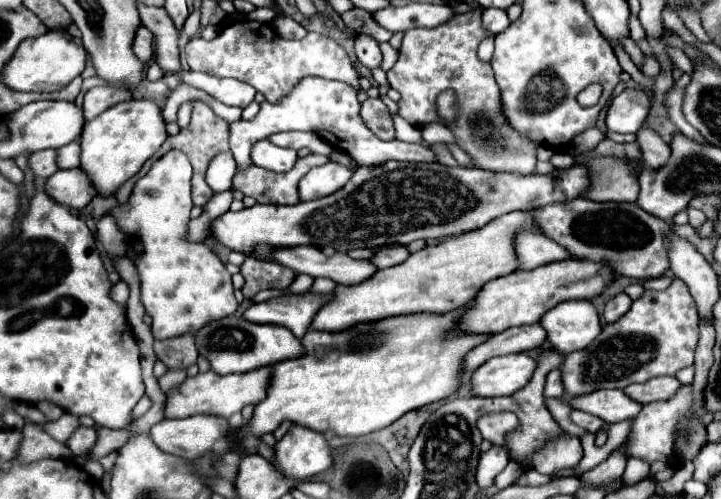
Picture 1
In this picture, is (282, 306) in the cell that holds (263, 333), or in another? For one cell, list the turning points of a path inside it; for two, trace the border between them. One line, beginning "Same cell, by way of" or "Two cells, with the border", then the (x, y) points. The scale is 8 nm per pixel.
Two cells, with the border (243, 317), (256, 324), (283, 326), (292, 331), (296, 338), (301, 339)

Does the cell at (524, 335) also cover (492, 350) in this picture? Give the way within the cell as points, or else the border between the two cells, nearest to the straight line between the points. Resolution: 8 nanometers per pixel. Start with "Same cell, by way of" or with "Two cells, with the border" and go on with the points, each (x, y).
Same cell, by way of (508, 345)

